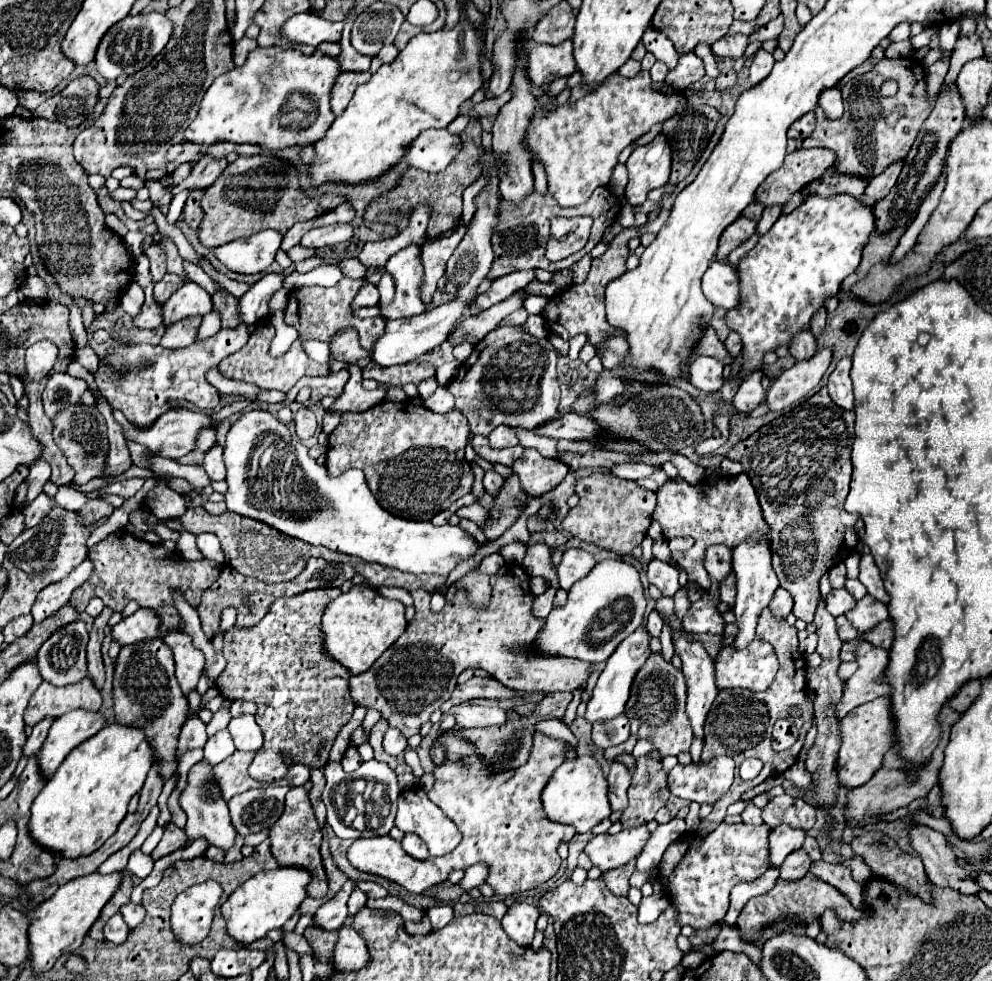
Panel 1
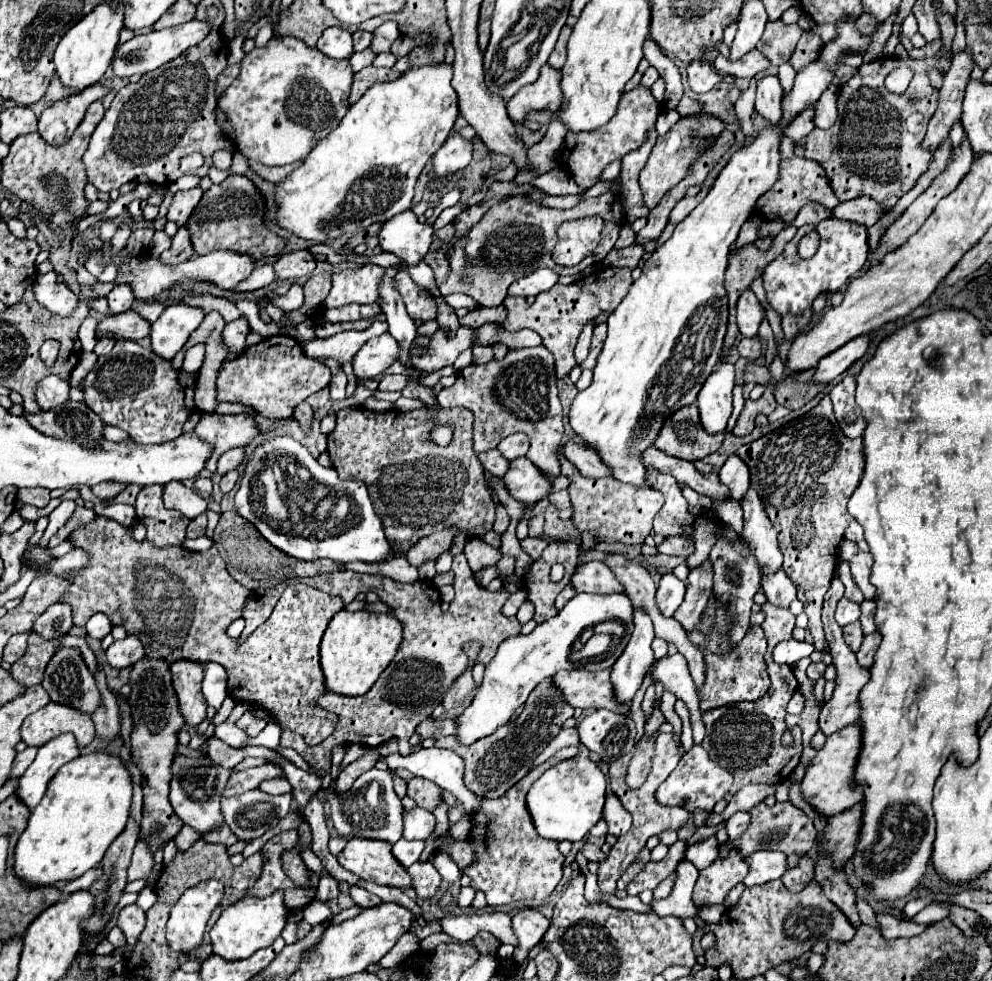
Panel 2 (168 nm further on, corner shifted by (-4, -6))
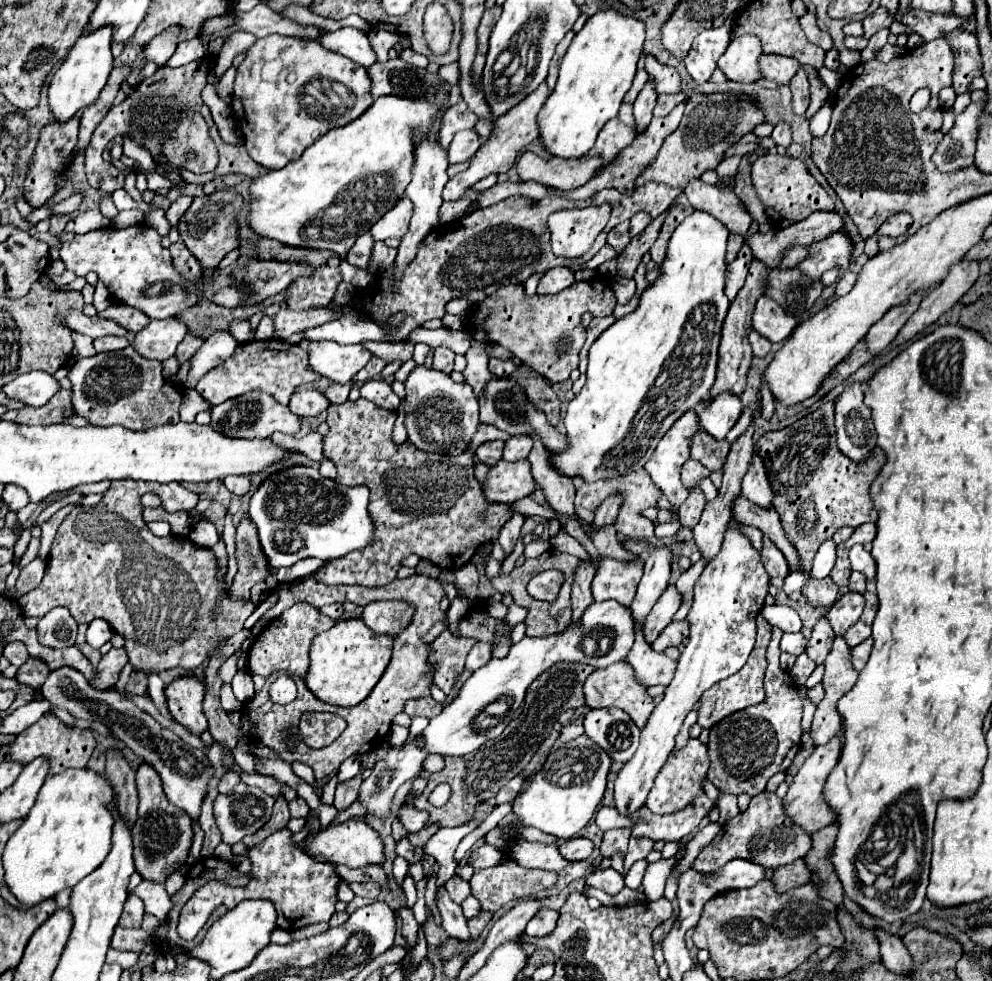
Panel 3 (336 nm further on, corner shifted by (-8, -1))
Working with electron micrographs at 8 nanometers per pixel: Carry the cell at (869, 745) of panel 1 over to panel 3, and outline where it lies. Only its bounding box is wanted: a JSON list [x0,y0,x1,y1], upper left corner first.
[782,736,842,834]

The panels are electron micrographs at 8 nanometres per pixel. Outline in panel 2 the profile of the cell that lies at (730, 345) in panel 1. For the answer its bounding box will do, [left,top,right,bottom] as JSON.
[738,337,760,361]

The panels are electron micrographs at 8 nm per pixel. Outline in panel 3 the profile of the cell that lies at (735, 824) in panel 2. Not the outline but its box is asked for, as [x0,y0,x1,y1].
[716,792,740,824]

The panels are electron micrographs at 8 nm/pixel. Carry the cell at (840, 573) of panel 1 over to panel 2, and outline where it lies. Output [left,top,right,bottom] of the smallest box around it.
[818,577,870,735]

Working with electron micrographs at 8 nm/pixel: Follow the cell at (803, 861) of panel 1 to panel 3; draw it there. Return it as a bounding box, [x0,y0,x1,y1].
[772,860,810,894]

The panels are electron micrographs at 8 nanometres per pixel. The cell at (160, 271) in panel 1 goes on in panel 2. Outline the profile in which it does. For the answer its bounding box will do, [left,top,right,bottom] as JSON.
[160,225,196,265]

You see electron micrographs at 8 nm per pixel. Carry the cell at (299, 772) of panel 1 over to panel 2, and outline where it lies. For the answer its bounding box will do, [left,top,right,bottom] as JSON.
[224,763,284,797]

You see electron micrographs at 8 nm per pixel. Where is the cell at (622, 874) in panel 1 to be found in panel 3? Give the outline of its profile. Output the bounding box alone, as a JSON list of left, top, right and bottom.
[624,836,654,870]

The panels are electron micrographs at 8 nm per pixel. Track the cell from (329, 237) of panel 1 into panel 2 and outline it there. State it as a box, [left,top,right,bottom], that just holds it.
[274,251,316,281]

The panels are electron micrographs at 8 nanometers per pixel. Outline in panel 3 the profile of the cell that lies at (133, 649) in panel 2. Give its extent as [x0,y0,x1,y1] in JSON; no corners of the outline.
[90,648,128,690]

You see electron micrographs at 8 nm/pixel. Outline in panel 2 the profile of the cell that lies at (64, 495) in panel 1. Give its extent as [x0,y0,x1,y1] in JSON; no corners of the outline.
[40,501,76,545]

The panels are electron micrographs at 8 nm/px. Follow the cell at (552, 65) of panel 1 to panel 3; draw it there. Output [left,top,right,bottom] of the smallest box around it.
[442,84,550,200]

